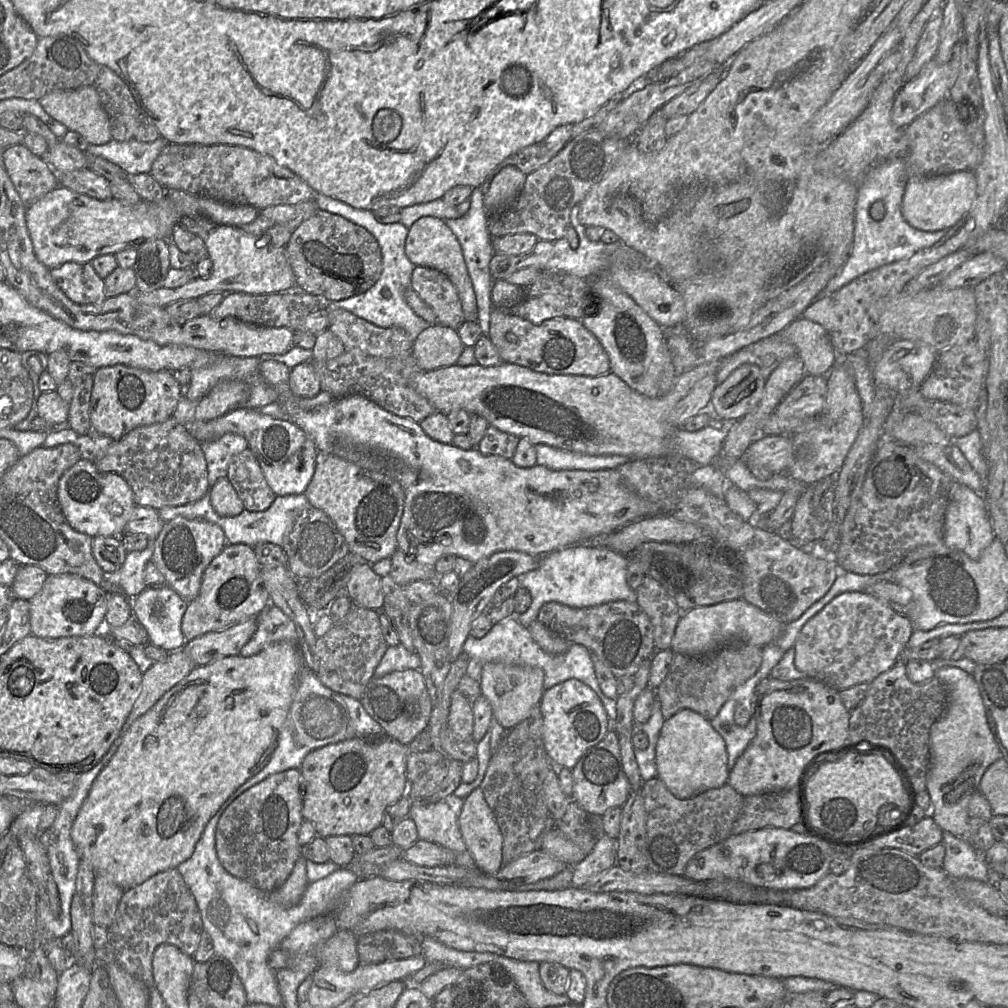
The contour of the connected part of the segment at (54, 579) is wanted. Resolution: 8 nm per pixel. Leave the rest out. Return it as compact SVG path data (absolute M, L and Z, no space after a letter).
M73 574L48 575L42 589L29 601L31 634L39 638L89 636L105 623L107 593L95 583Z

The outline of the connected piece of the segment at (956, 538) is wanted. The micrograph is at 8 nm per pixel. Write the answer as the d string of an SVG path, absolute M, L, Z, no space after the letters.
M954 483L954 490L945 512L943 526L945 545L964 552L971 559L977 559L994 539L984 495L969 487Z

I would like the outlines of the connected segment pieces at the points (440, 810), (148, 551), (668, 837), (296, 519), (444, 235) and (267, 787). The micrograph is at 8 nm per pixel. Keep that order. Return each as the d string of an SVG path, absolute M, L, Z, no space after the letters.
M453 794L435 803L413 800L408 817L416 825L418 840L454 851L457 855L454 865L473 870L476 867L466 849L458 824L463 803L464 798Z
M148 538L148 545L142 551L127 553L126 559L118 571L104 572L105 578L118 585L129 600L135 598L147 587L143 579L143 572L146 564L152 561L154 540Z
M657 776L643 782L640 792L646 812L646 869L677 876L684 875L687 863L697 853L731 836L745 798L725 784L691 798L679 799Z
M210 493L206 494L196 502L180 506L167 506L158 509L158 514L164 522L177 517L187 519L201 519L217 524L224 532L228 544L245 544L251 547L259 543L272 543L280 546L287 556L287 569L295 578L316 578L330 569L337 561L343 558L349 547L342 534L338 531L333 521L320 509L313 507L304 494L276 496L274 502L265 511L253 512L244 509L237 516L220 516L213 509L210 502Z
M425 216L415 221L409 228L406 237L405 254L415 266L430 267L444 273L456 287L465 321L477 321L476 295L461 246L456 236L441 218Z
M299 769L270 775L238 796L220 817L215 832L216 853L224 869L263 891L272 892L282 886L302 856L298 842L304 820L302 803Z

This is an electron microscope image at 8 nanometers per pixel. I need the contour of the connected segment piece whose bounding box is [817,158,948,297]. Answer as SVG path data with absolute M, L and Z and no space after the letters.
M905 158L882 160L867 171L858 187L853 241L849 256L817 297L828 296L857 277L882 265L906 259L918 250L934 245L946 235L948 229L920 230L903 217L901 205L907 176Z

